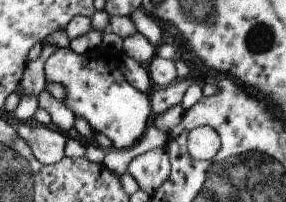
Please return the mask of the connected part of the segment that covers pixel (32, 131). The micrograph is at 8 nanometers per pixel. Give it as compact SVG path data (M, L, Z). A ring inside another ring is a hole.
M18 122L16 134L26 142L36 162L44 166L52 166L64 158L64 144L68 140L66 134L58 132L52 126L42 126L32 122Z

